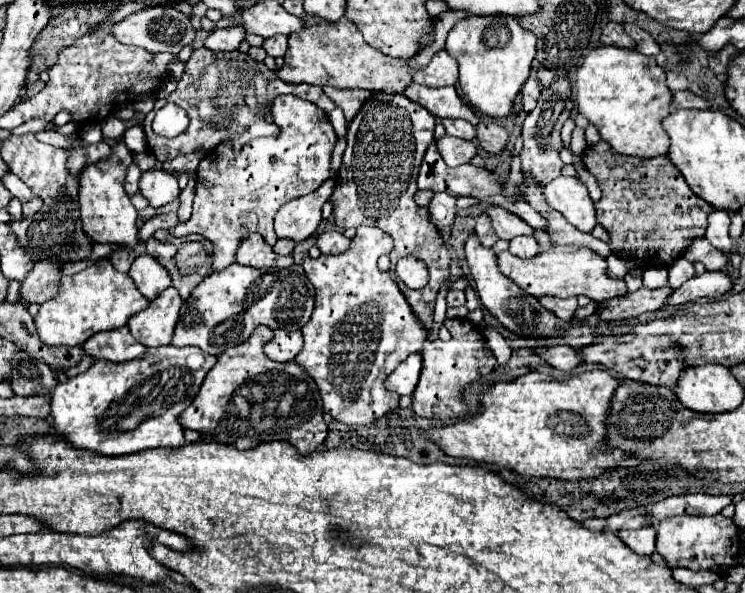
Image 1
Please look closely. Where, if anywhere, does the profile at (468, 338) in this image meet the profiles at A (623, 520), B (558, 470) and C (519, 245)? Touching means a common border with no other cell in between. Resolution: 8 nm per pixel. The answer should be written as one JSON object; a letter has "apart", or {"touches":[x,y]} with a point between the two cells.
{"A":"apart","B":{"touches":[460,420]},"C":"apart"}

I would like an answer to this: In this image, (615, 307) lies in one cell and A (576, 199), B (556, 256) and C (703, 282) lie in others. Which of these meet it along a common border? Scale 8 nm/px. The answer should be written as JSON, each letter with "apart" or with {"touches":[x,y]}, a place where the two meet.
{"A":"apart","B":{"touches":[614,296]},"C":{"touches":[667,297]}}

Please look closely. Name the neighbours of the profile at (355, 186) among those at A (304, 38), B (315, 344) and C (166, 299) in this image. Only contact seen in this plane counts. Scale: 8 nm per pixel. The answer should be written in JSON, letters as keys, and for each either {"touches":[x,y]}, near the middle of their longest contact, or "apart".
{"A":{"touches":[386,92]},"B":{"touches":[382,231]},"C":"apart"}

